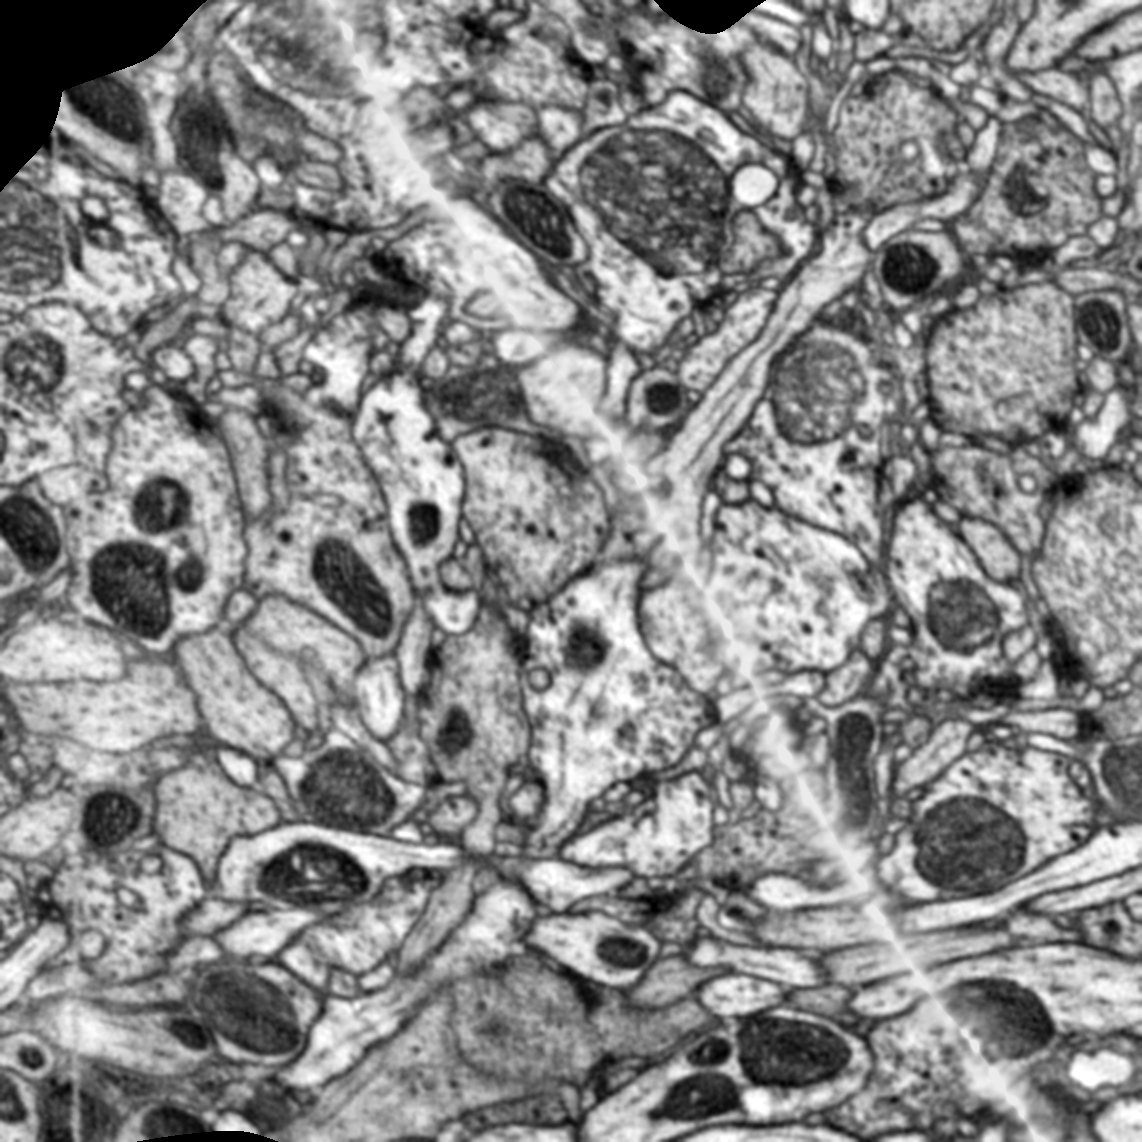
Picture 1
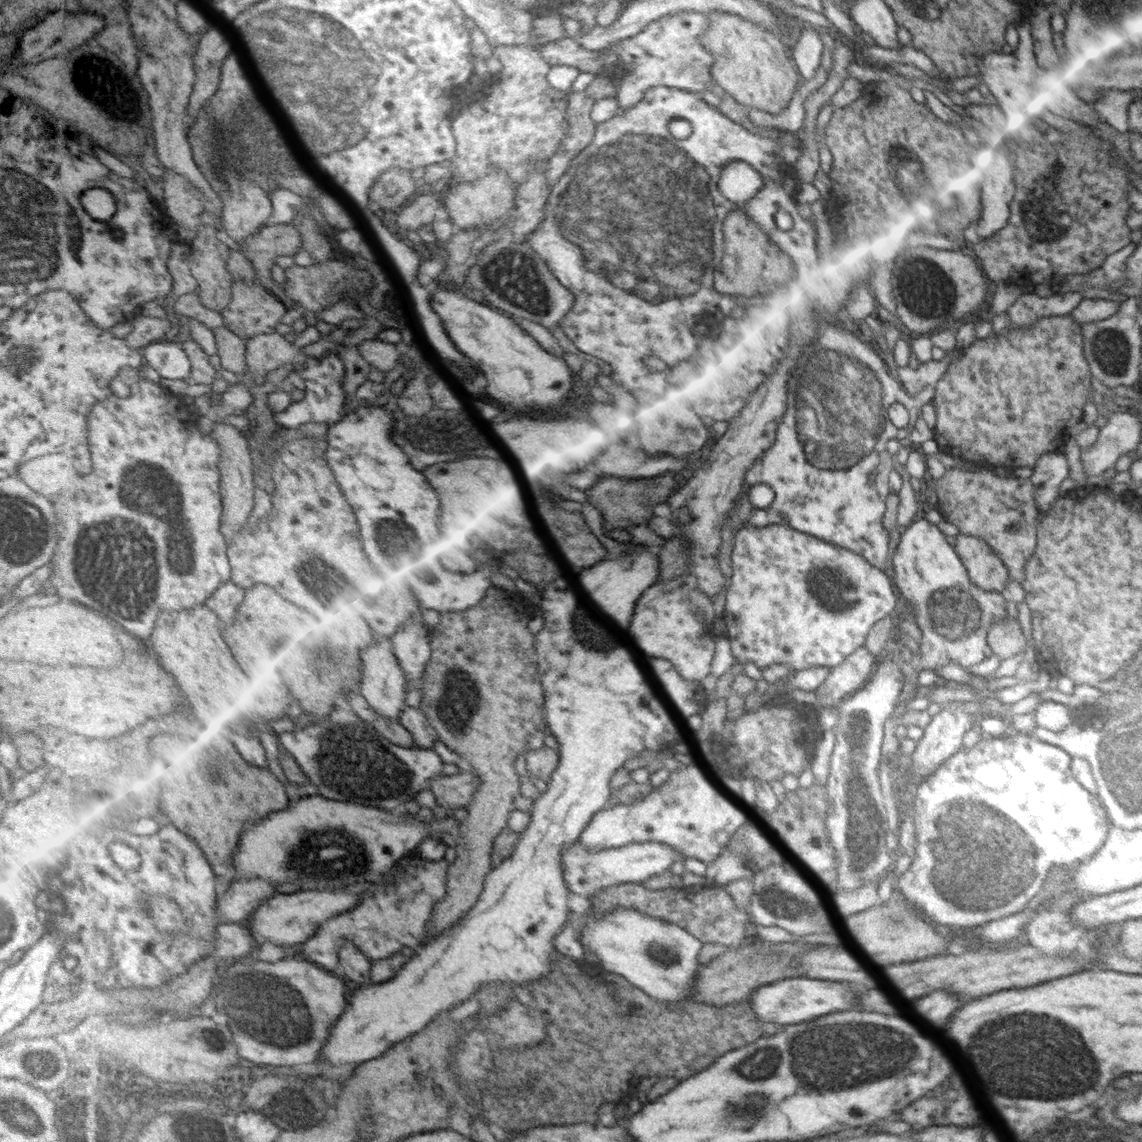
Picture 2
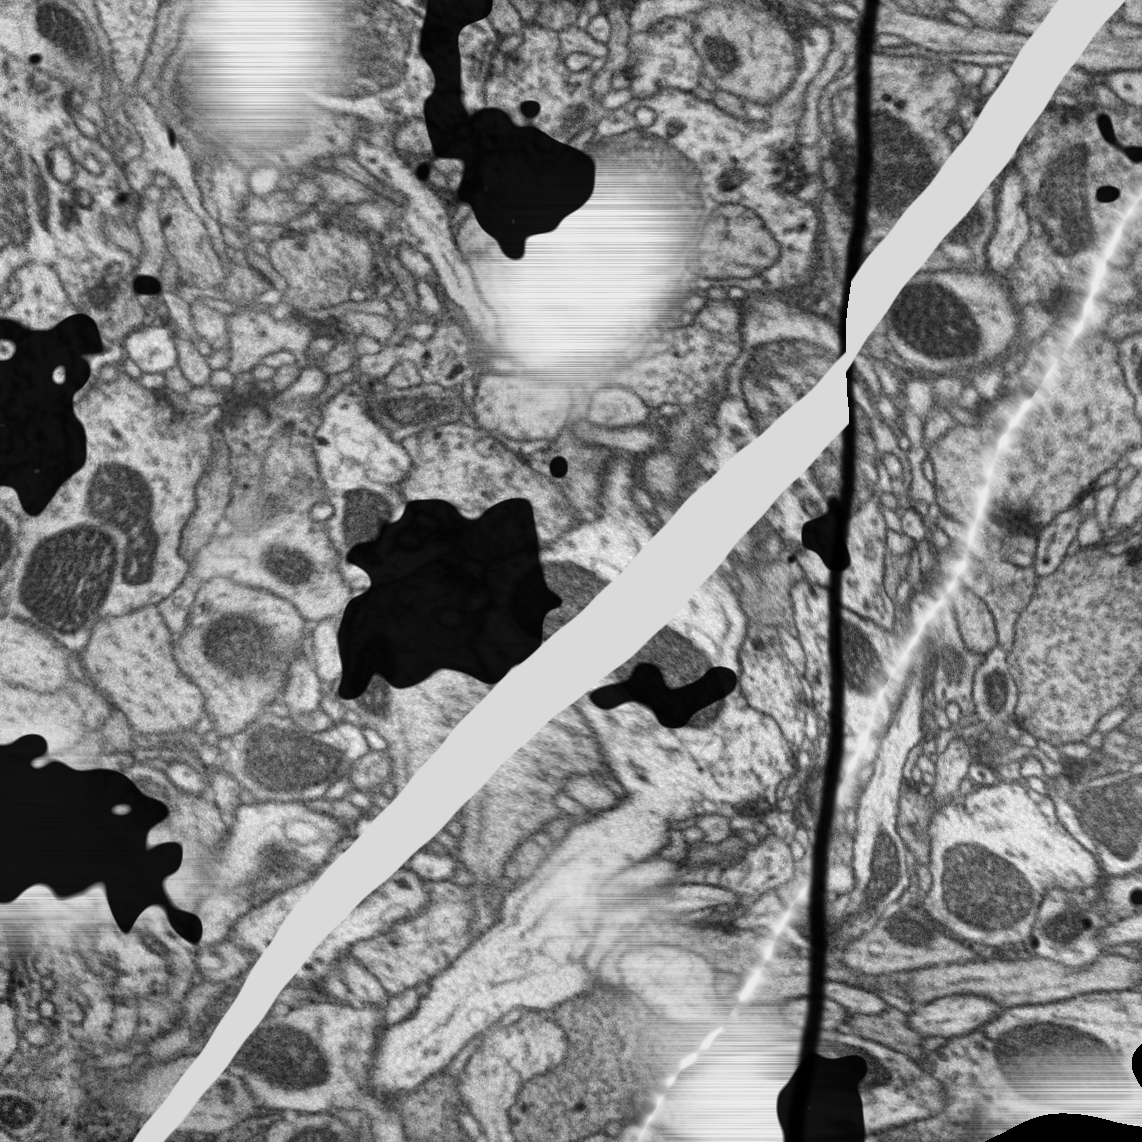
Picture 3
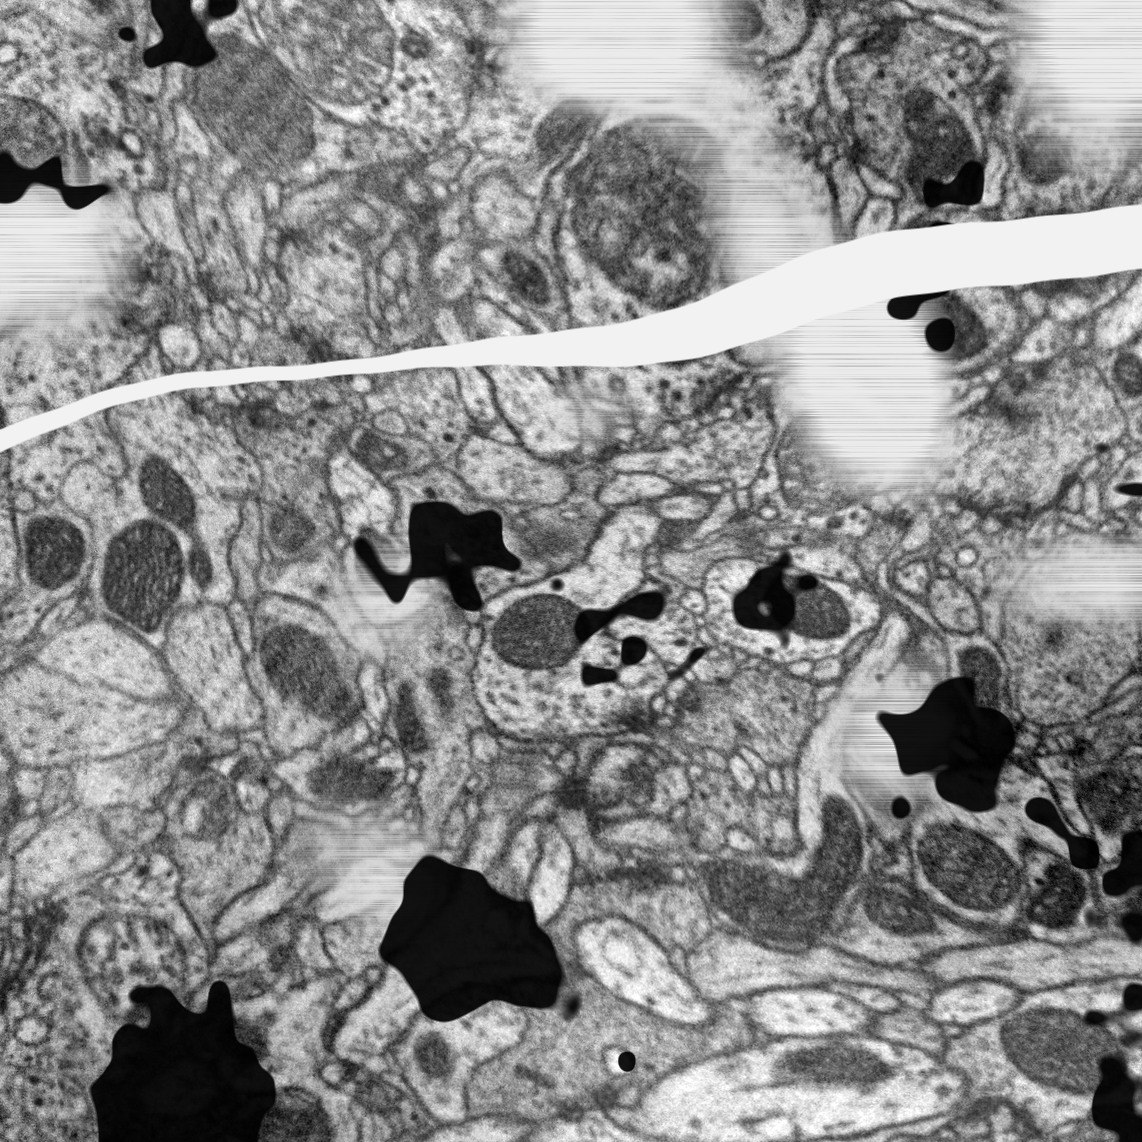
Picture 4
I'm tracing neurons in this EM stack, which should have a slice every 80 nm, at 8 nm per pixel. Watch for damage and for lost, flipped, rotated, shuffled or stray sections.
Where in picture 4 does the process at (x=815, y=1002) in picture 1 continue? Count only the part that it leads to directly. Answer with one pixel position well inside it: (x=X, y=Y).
(x=908, y=1027)

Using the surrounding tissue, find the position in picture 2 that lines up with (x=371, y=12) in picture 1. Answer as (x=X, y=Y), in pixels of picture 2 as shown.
(x=359, y=90)

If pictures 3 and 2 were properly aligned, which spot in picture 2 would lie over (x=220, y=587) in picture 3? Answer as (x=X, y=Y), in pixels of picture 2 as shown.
(x=268, y=595)

